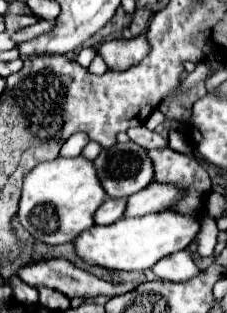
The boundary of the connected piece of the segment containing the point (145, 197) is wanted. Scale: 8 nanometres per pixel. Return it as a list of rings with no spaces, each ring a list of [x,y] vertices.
[[[149,183],[143,191],[127,197],[127,207],[125,207],[125,217],[141,217],[157,211],[169,209],[173,203],[177,203],[183,197],[183,191],[171,185],[161,185],[161,183]]]

